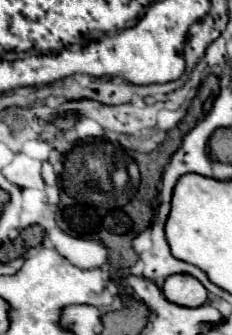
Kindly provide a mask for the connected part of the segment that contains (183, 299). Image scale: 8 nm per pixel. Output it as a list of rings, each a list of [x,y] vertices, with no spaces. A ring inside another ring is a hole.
[[[172,275],[164,281],[164,297],[182,307],[200,307],[206,303],[204,285],[192,275]]]

